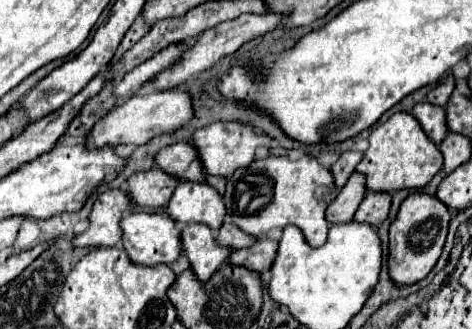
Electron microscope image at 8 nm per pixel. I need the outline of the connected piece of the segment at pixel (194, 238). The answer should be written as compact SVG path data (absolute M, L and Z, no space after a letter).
M185 225L183 253L191 261L191 269L199 281L207 281L227 261L227 253L231 253L231 249L215 245L215 235L207 225Z

